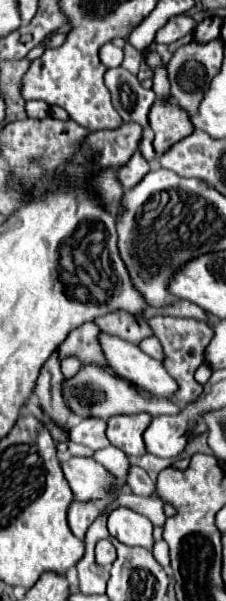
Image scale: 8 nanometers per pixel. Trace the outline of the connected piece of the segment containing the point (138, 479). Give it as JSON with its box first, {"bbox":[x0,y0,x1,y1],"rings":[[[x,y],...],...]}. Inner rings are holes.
{"bbox":[125,466,155,496],"rings":[[[129,466],[125,486],[129,486],[129,490],[133,494],[139,494],[139,496],[149,496],[149,494],[155,492],[155,484],[147,476],[147,472],[143,468],[139,468],[139,466]]]}

